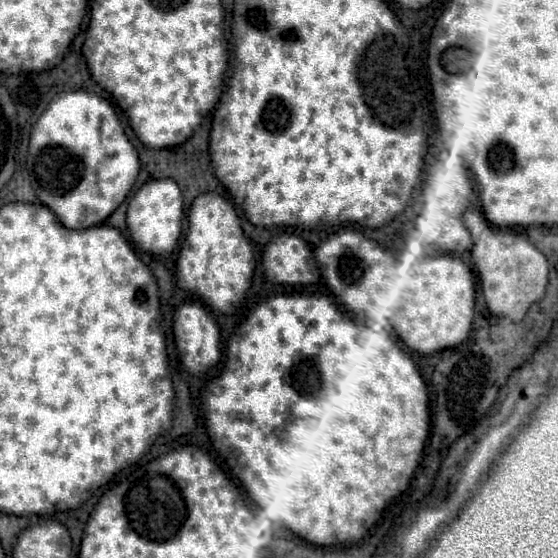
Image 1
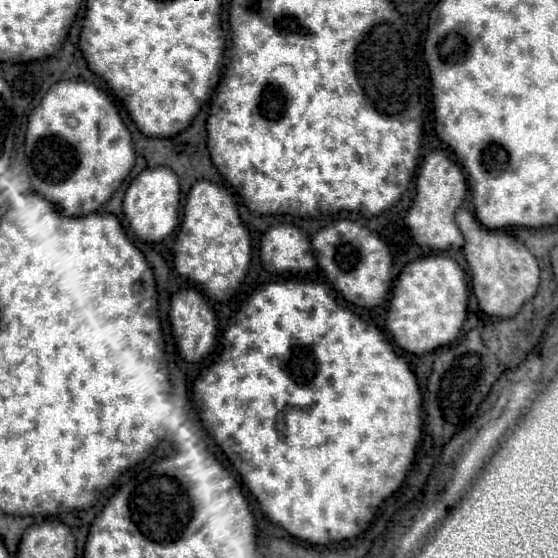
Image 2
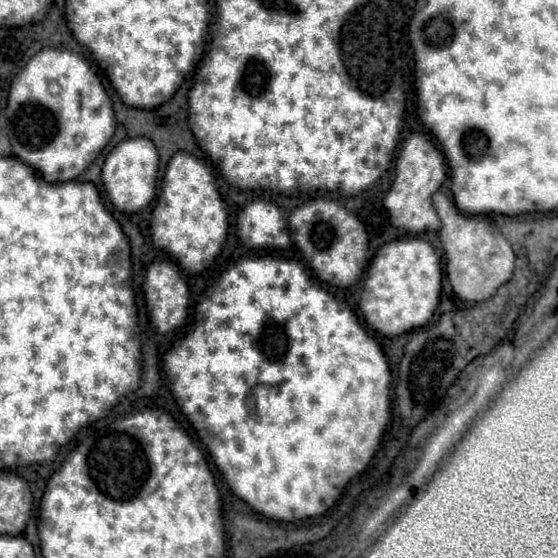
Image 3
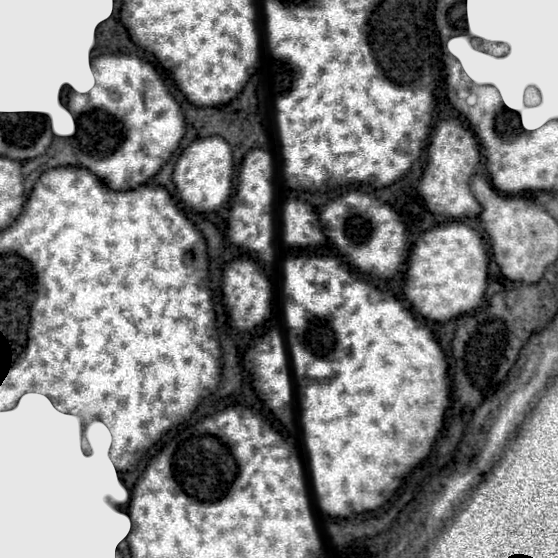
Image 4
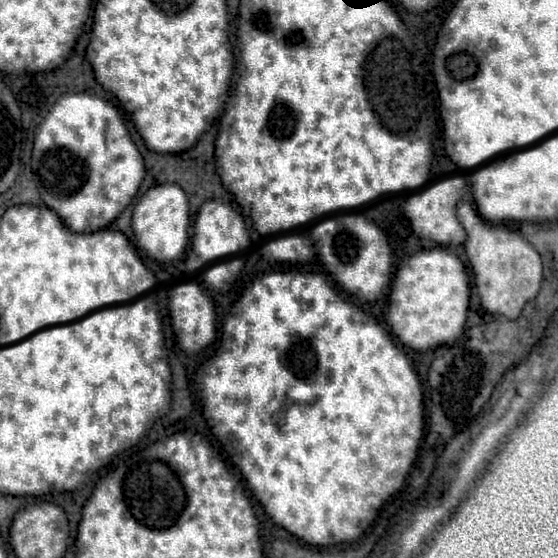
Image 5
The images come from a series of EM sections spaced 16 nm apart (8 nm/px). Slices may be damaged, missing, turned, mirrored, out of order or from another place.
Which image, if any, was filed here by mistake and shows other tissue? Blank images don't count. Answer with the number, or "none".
none

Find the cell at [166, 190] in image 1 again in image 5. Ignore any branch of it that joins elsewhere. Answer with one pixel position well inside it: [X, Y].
[161, 220]

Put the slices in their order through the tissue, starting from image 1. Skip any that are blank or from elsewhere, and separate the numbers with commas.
1, 5, 4, 2, 3

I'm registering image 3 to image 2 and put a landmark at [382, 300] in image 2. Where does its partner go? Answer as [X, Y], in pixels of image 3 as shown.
[357, 280]

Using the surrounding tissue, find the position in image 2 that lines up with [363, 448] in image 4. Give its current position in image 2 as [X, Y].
[341, 477]

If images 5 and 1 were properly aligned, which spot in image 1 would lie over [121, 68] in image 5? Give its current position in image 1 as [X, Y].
[116, 65]

